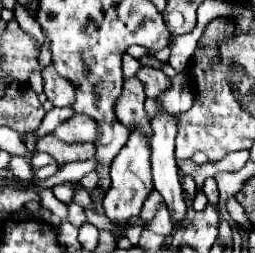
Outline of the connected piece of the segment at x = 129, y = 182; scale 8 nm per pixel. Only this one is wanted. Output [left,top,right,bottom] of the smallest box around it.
[104,131,154,225]

